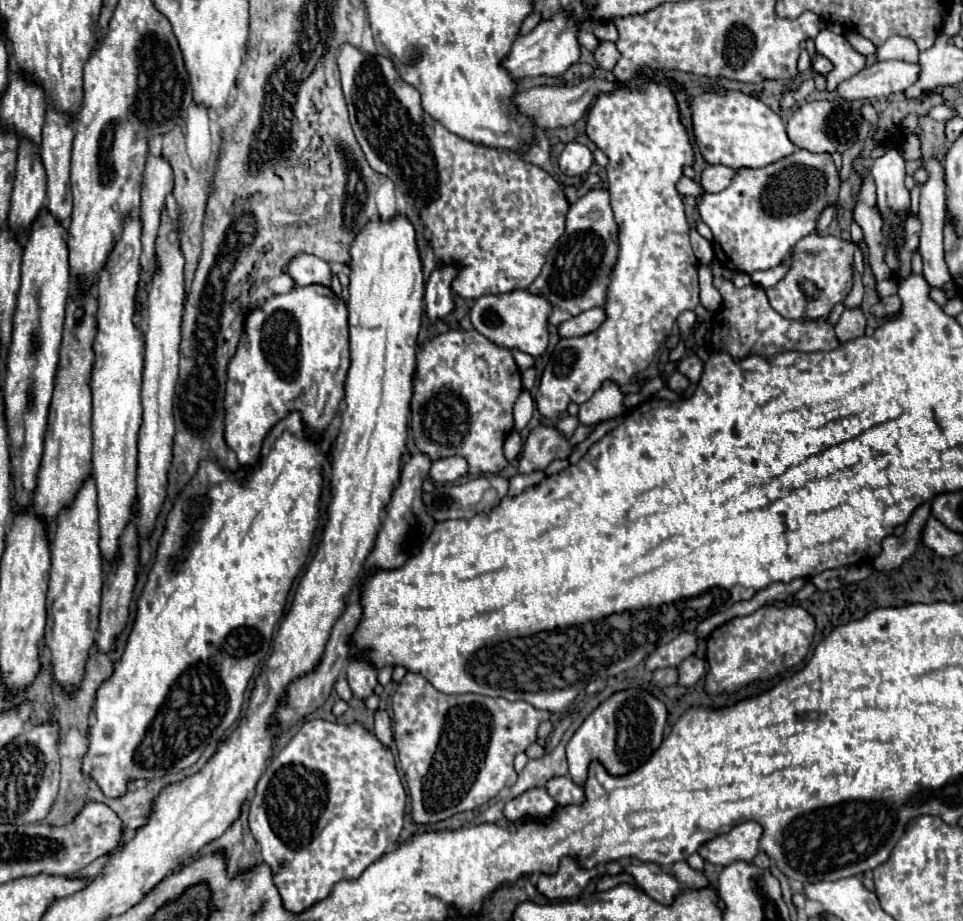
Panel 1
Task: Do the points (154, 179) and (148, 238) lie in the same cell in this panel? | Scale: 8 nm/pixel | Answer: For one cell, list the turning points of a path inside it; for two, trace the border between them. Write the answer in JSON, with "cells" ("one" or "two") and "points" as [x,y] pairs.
{"cells":"one","points":[[148,209]]}

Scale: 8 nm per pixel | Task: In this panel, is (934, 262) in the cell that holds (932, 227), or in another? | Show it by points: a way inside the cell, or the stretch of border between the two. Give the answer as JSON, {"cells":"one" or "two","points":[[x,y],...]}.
{"cells":"one","points":[[935,245]]}

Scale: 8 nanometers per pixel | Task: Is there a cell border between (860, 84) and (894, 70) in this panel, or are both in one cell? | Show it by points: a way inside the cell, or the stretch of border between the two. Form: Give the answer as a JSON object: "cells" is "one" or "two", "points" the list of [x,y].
{"cells":"one","points":[[878,78]]}

